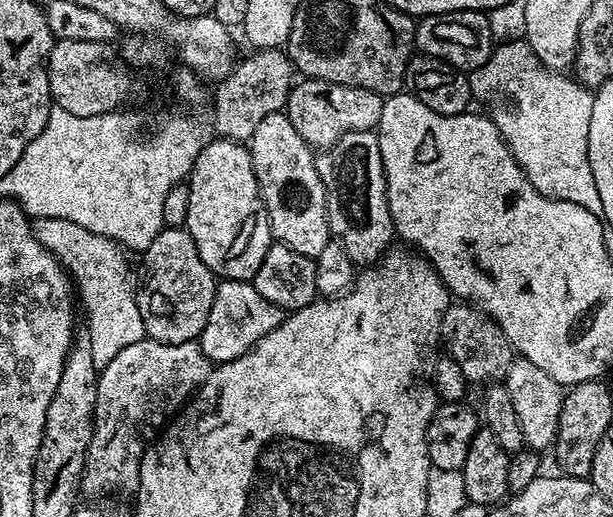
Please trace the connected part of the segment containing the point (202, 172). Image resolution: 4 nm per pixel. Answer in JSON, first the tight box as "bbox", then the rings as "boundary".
{"bbox":[185,137,273,282],"boundary":[[[216,137],[214,141],[208,141],[204,145],[186,183],[189,204],[185,229],[193,236],[193,244],[197,244],[201,260],[205,260],[216,279],[245,282],[254,279],[257,268],[261,268],[261,260],[265,260],[265,252],[273,245],[271,225],[259,191],[257,176],[253,172],[250,149],[244,143],[232,142],[229,138]]]}

